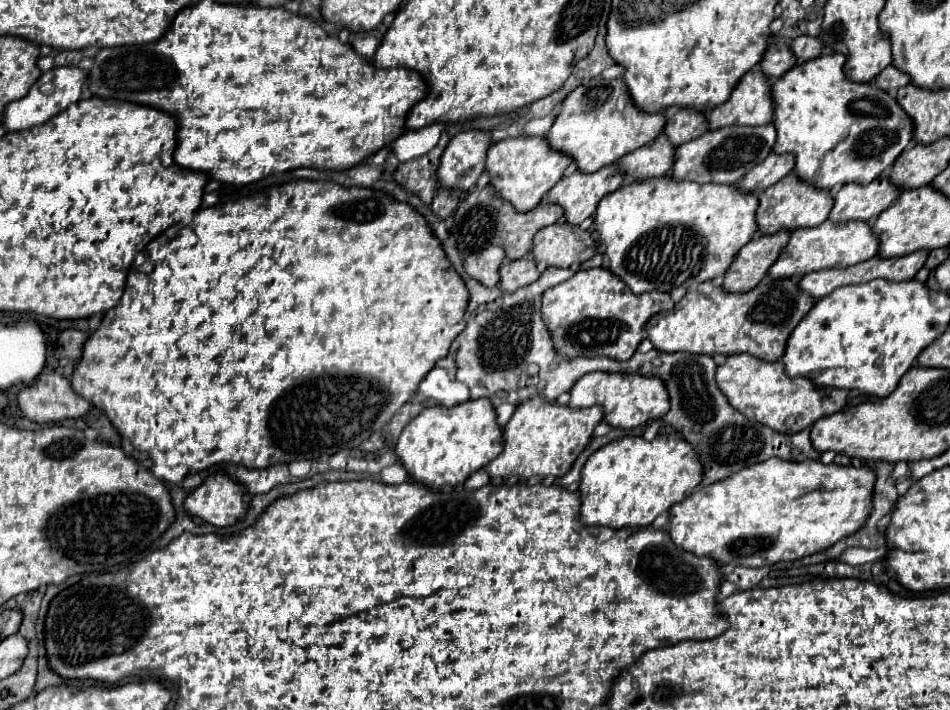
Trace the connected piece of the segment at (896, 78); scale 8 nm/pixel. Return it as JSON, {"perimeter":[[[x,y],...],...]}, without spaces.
{"perimeter":[[[888,66],[888,68],[884,68],[884,70],[876,76],[874,84],[876,84],[880,90],[884,90],[884,92],[894,94],[898,88],[902,88],[902,86],[908,84],[908,76],[906,76],[904,72],[896,72],[894,66]]]}

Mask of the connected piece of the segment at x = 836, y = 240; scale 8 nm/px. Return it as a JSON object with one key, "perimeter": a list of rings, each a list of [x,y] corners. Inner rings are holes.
{"perimeter":[[[830,220],[822,222],[816,228],[798,228],[790,234],[790,242],[782,250],[780,258],[770,266],[768,276],[770,278],[792,278],[802,276],[814,270],[826,270],[826,268],[842,268],[852,266],[864,260],[870,260],[878,252],[878,240],[874,240],[874,234],[870,232],[870,226],[866,222],[846,222],[846,224],[834,224]]]}

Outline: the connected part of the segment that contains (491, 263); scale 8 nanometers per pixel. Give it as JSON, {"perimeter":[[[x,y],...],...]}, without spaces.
{"perimeter":[[[486,248],[480,254],[472,254],[464,260],[464,272],[478,280],[486,288],[494,288],[498,284],[498,268],[504,262],[502,248]]]}

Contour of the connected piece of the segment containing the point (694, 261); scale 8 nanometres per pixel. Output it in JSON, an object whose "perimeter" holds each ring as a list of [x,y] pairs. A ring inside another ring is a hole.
{"perimeter":[[[662,176],[632,182],[604,196],[596,208],[594,228],[600,244],[604,246],[604,256],[610,260],[610,272],[634,294],[672,292],[678,286],[694,290],[698,284],[722,276],[738,250],[750,242],[756,232],[756,208],[758,198],[754,194],[740,192],[736,186],[696,184],[688,180],[682,180],[682,184],[670,184],[670,180]]]}

